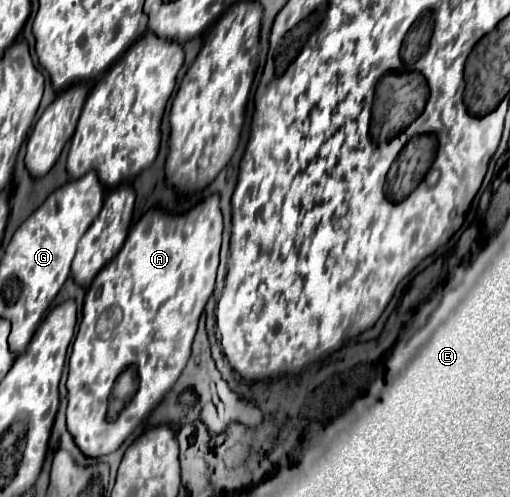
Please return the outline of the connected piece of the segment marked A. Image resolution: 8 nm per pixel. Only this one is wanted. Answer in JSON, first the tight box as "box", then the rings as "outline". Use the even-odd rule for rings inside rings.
{"box":[66,193,223,457],"outline":[[[218,193],[206,197],[204,201],[200,201],[198,205],[194,205],[192,209],[188,209],[188,211],[182,213],[182,215],[177,215],[175,209],[174,214],[172,214],[160,207],[153,207],[144,213],[134,225],[131,219],[128,237],[126,237],[124,241],[124,247],[118,251],[118,255],[116,255],[110,263],[106,263],[106,265],[102,267],[102,271],[94,277],[94,281],[92,281],[90,287],[86,289],[86,299],[84,299],[84,309],[82,309],[82,317],[84,317],[84,319],[80,321],[80,327],[78,327],[78,333],[76,333],[76,339],[74,339],[74,345],[72,345],[72,355],[70,355],[70,361],[68,361],[70,371],[68,371],[68,381],[66,381],[66,387],[68,387],[68,409],[66,409],[68,431],[70,431],[70,435],[74,437],[76,445],[80,447],[80,451],[82,451],[84,455],[88,455],[88,457],[98,457],[98,455],[106,455],[106,453],[116,451],[116,449],[122,445],[122,441],[124,441],[124,439],[136,429],[136,425],[144,419],[144,415],[148,415],[148,413],[152,411],[152,407],[156,407],[158,401],[160,401],[160,399],[168,393],[168,389],[176,383],[178,375],[182,373],[182,369],[184,369],[184,365],[186,365],[186,361],[188,361],[188,357],[190,357],[190,345],[192,345],[192,339],[194,339],[194,333],[196,333],[196,327],[198,327],[198,319],[200,319],[200,315],[202,315],[202,311],[204,311],[204,305],[206,305],[206,301],[208,301],[208,297],[212,295],[212,289],[214,289],[216,269],[218,269],[218,253],[220,253],[222,243],[222,233],[223,216],[220,209],[220,195],[218,195]],[[114,307],[120,307],[120,311],[122,311],[122,321],[116,323],[116,327],[114,327],[114,335],[112,335],[114,339],[98,339],[96,321],[98,321],[98,317],[100,317],[104,311],[108,311],[108,315],[110,315]],[[130,363],[136,363],[136,367],[138,367],[138,379],[140,379],[138,391],[136,391],[136,395],[128,401],[128,405],[122,409],[122,413],[120,413],[116,419],[108,421],[108,419],[106,419],[106,407],[108,407],[108,395],[110,395],[112,383],[116,381],[116,377],[118,377]]]}

